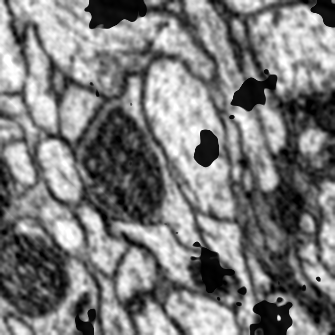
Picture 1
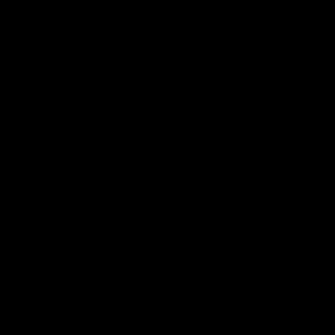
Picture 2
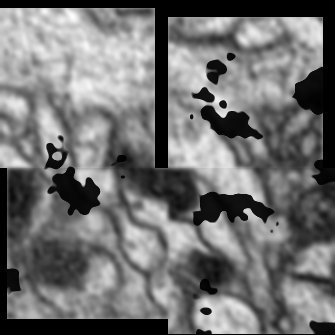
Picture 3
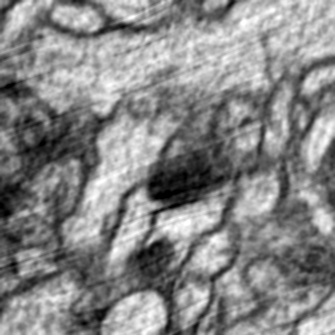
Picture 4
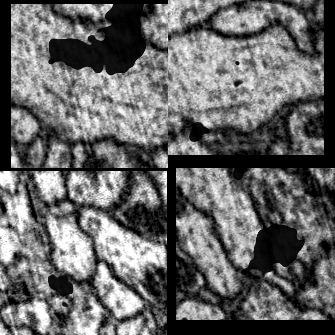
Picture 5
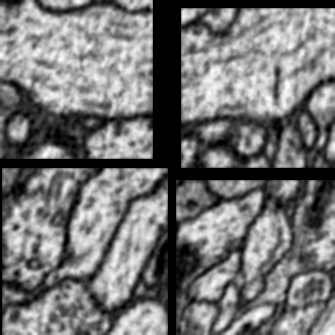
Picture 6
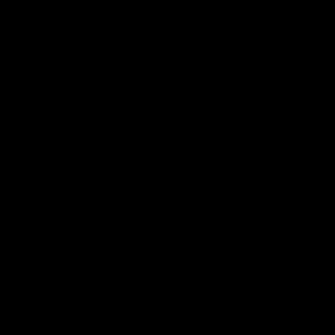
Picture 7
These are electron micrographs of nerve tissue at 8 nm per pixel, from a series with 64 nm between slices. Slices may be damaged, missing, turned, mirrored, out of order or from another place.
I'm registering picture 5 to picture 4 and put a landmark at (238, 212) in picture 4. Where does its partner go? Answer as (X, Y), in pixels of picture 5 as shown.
(81, 239)

